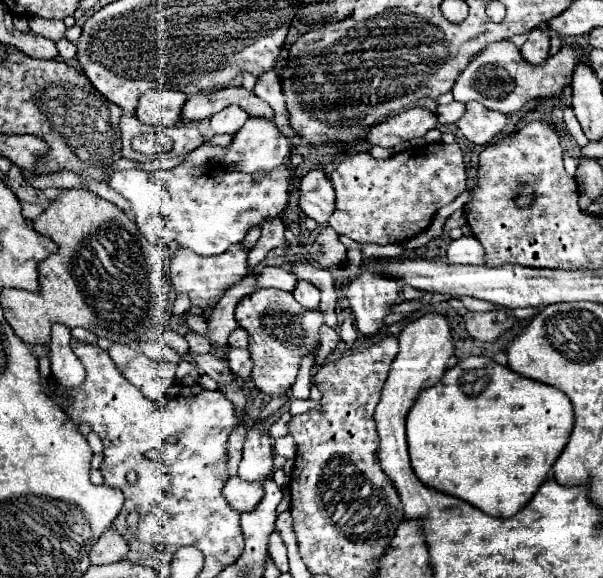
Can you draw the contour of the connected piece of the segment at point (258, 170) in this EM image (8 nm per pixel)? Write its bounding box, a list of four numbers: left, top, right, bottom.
[220,118,290,174]

